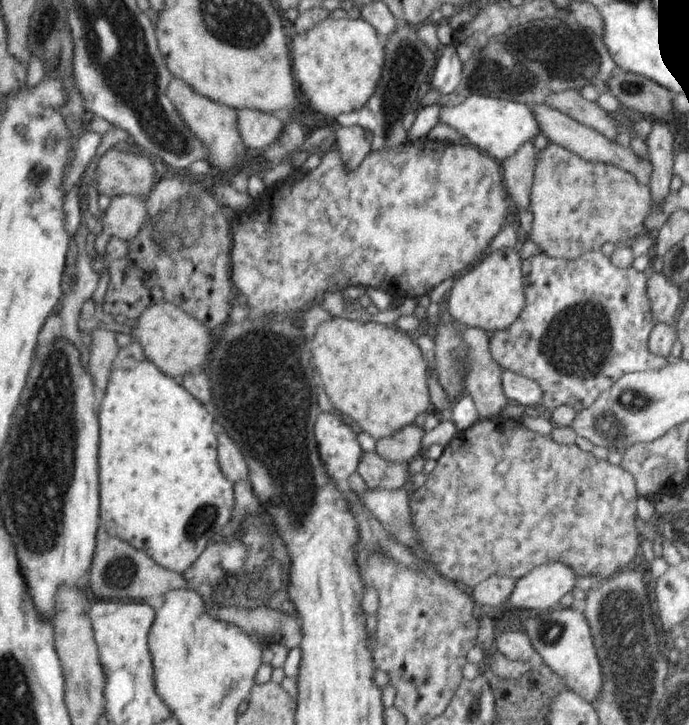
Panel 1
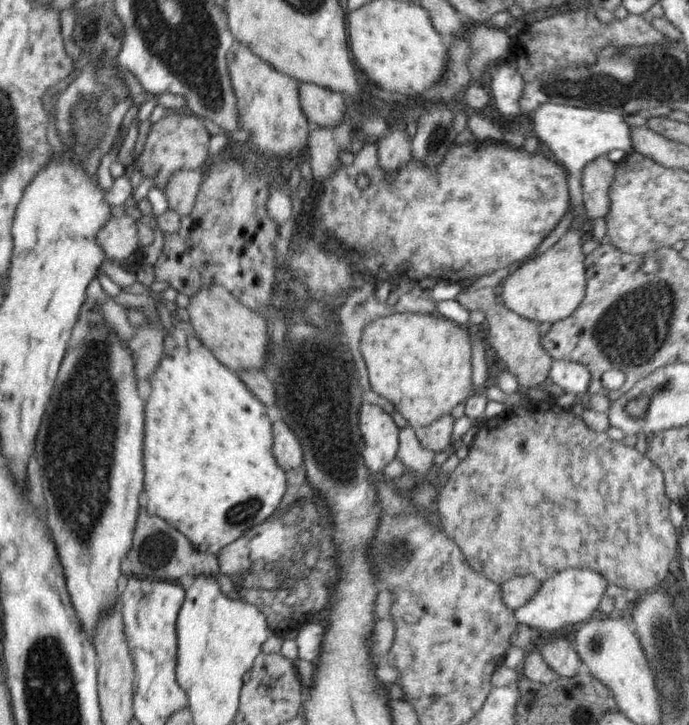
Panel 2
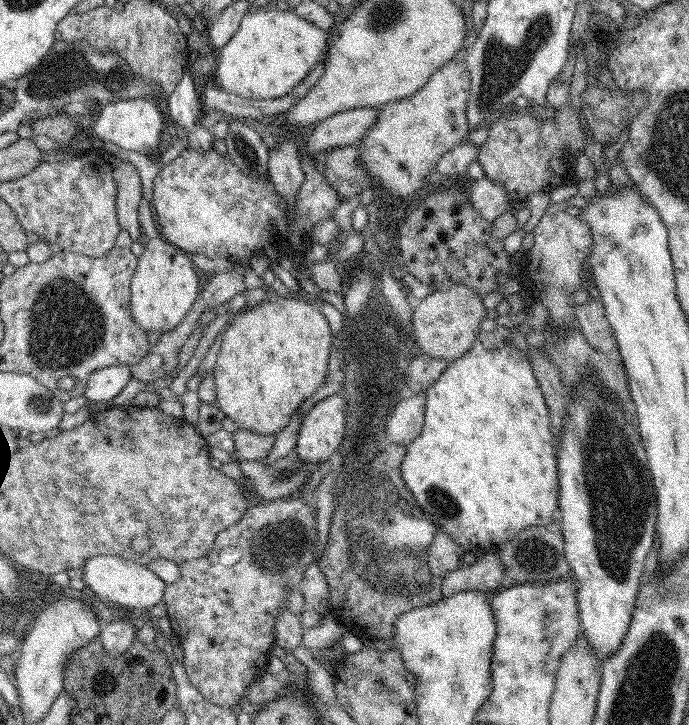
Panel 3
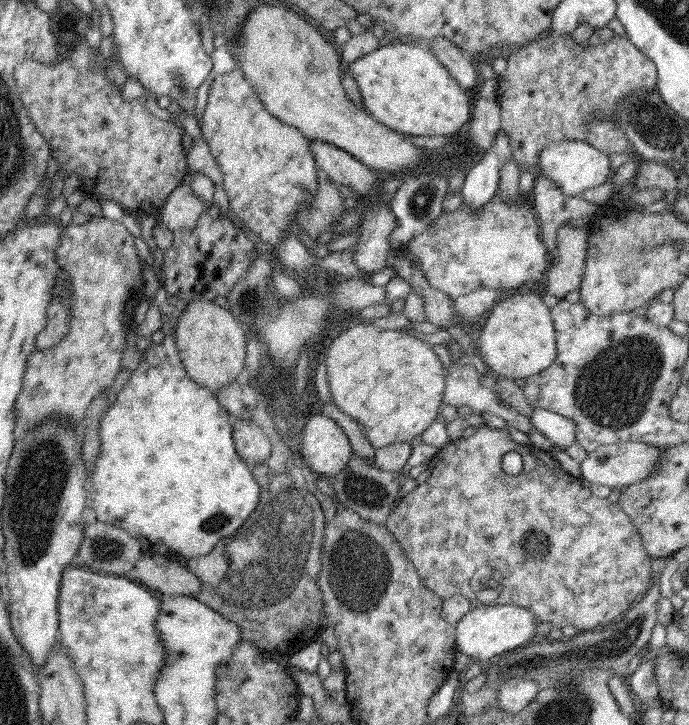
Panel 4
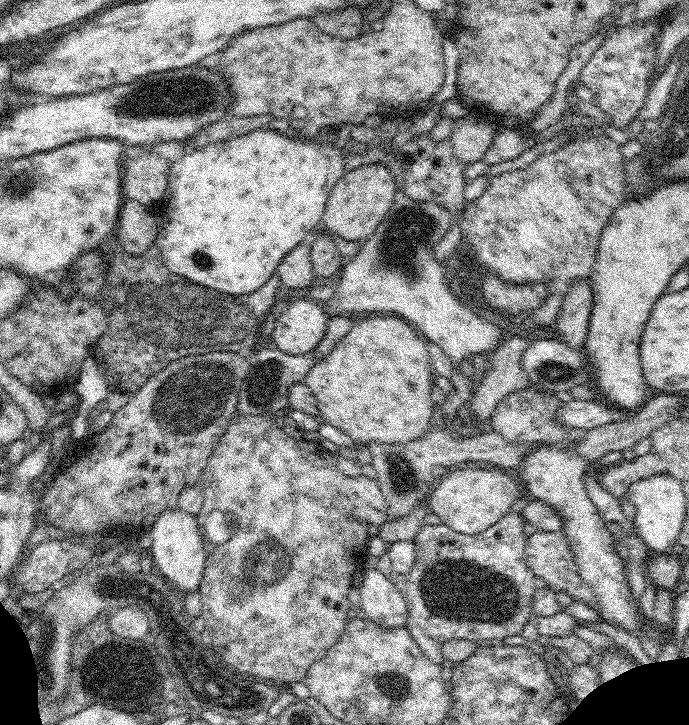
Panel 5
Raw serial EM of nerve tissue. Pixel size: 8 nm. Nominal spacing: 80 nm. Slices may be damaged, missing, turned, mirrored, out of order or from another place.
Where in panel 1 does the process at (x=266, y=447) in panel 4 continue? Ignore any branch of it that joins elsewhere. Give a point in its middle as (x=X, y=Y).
(x=233, y=464)

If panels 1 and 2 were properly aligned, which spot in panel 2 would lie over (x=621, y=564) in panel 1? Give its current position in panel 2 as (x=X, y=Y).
(x=656, y=570)

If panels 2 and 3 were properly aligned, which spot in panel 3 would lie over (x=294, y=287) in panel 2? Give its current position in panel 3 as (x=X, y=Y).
(x=387, y=278)

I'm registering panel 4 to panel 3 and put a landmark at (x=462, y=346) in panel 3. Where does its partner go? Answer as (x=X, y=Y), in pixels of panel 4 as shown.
(x=190, y=365)

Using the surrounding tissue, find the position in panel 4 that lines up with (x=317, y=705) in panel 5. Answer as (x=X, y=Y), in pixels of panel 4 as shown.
(x=684, y=553)

